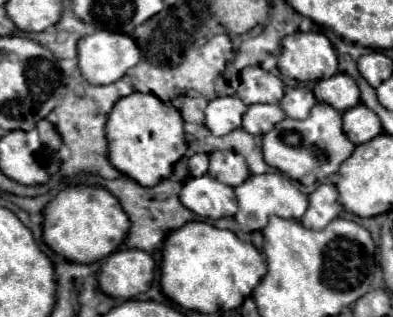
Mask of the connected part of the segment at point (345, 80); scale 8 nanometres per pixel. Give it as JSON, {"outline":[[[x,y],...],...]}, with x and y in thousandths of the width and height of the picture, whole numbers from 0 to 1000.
{"outline":[[[858,230],[847,243],[807,256],[796,274],[796,293],[807,319],[837,325],[858,350],[893,344],[913,325],[913,274],[903,249],[893,249],[893,237],[883,230]]]}

